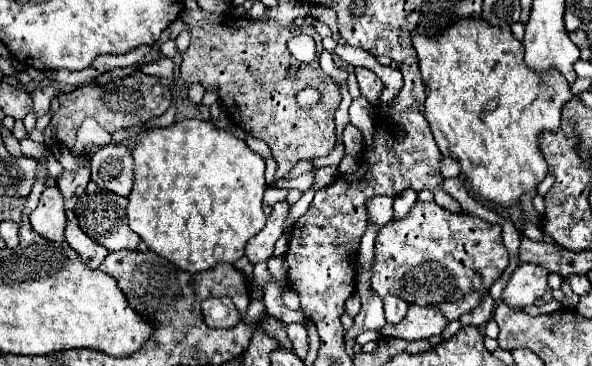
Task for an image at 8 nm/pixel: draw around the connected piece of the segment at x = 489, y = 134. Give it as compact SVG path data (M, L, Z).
M471 17L465 21L457 21L445 29L441 29L441 33L437 33L437 37L425 37L421 33L413 33L413 47L419 55L419 67L421 67L421 75L423 75L423 83L425 83L425 117L431 125L431 131L435 135L435 141L439 145L439 151L445 157L453 157L459 161L461 165L461 173L467 177L467 181L473 185L473 191L489 201L495 201L503 207L509 207L513 203L519 201L519 197L525 191L535 189L543 177L547 175L547 163L539 151L539 133L543 131L551 131L551 129L559 129L559 119L561 119L561 107L563 103L569 101L569 97L573 97L573 93L569 91L569 83L565 81L565 77L561 77L561 73L533 73L529 71L529 67L523 61L523 45L521 41L517 41L511 33L511 27L493 27L487 21L483 21L481 17Z

